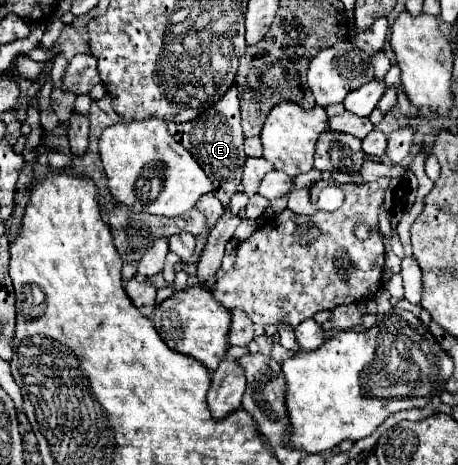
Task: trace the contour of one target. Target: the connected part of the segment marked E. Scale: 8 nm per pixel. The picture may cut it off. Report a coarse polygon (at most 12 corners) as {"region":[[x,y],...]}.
{"region":[[238,86],[168,122],[228,206],[242,182]]}

